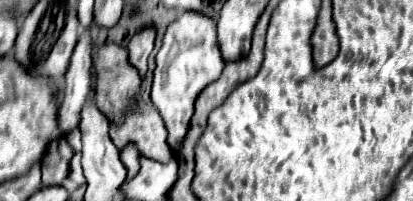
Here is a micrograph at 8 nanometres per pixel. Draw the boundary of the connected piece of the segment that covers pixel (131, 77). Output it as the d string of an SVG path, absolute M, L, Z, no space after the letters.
M107 43L97 49L93 67L97 75L95 101L99 109L111 121L121 121L125 107L129 107L141 85L137 69L129 65L127 51L115 43Z

